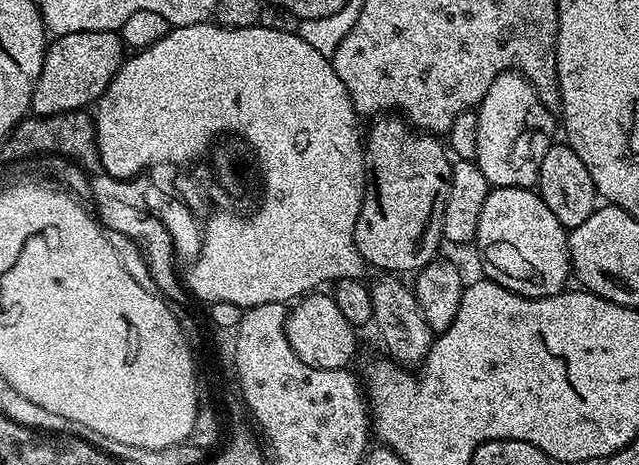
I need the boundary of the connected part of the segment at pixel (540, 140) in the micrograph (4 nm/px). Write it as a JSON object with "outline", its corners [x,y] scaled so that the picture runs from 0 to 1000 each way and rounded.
{"outline":[[[784,155],[768,176],[768,194],[756,202],[753,222],[743,234],[746,260],[750,262],[750,323],[743,351],[750,366],[756,366],[756,383],[772,404],[834,404],[844,383],[844,366],[850,357],[850,340],[856,323],[865,316],[869,295],[865,295],[867,243],[850,228],[850,219],[840,209],[840,196],[818,163],[809,155]]]}

